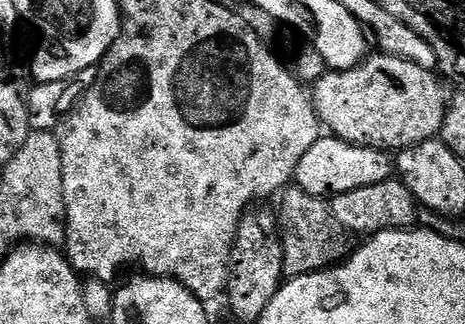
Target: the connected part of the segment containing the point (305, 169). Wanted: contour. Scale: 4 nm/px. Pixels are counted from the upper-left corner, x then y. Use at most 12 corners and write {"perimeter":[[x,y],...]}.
{"perimeter":[[319,137],[293,182],[312,197],[352,193],[391,178],[375,147]]}

